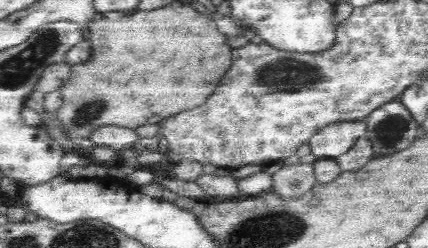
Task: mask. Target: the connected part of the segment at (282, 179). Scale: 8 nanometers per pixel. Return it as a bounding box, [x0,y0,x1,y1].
[272,163,316,199]

